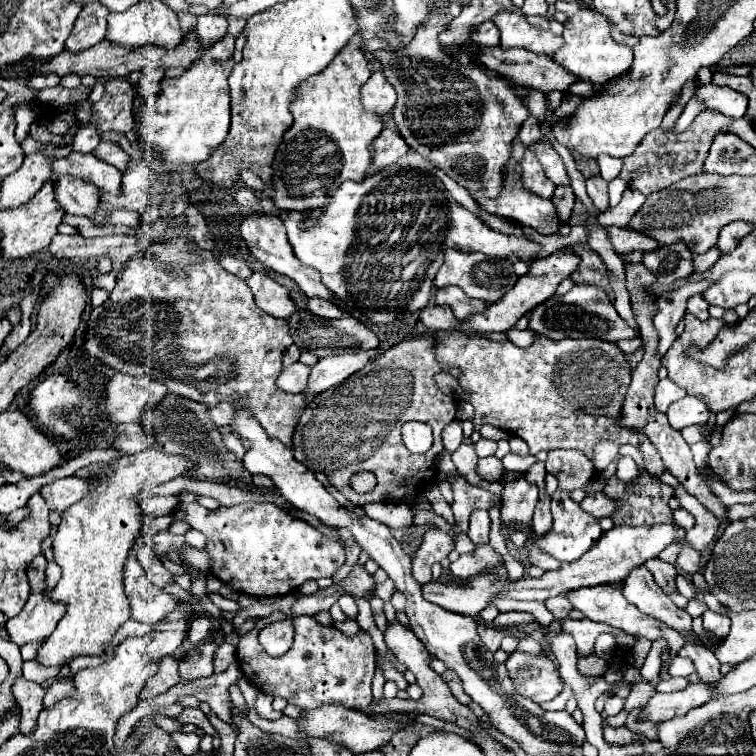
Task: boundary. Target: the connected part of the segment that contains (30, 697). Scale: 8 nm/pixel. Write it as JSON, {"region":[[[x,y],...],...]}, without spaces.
{"region":[[[20,676],[14,684],[12,684],[12,694],[16,704],[22,710],[22,718],[20,718],[20,730],[22,734],[28,734],[36,728],[36,720],[38,714],[42,710],[42,700],[44,700],[44,688],[36,682],[26,682],[24,676]]]}

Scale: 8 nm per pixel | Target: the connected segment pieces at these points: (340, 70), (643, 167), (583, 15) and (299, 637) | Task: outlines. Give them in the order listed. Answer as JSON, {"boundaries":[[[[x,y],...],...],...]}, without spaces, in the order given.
{"boundaries":[[[[352,40],[324,72],[312,76],[302,88],[298,88],[296,102],[290,106],[294,124],[284,134],[272,162],[270,200],[276,208],[288,212],[322,208],[338,184],[344,180],[362,182],[370,176],[370,144],[382,132],[384,122],[380,114],[368,112],[360,102],[360,88],[368,78],[368,60],[358,52],[358,44]]],[[[702,112],[696,116],[696,120],[690,124],[688,130],[682,134],[670,130],[654,130],[642,138],[642,142],[636,146],[636,152],[624,158],[624,166],[620,172],[620,178],[628,182],[630,188],[640,190],[642,194],[652,194],[662,188],[668,188],[674,182],[680,182],[686,176],[700,174],[702,172],[702,160],[706,160],[712,138],[718,132],[726,132],[732,120],[726,120],[726,116],[718,116],[716,112]]],[[[557,2],[555,7],[565,13],[569,21],[564,24],[564,46],[552,54],[556,64],[560,64],[564,70],[568,70],[580,80],[590,80],[596,88],[606,84],[606,80],[614,80],[618,72],[626,72],[626,68],[630,68],[632,48],[620,46],[612,40],[610,26],[602,14],[588,10],[578,2]]],[[[272,612],[266,618],[258,618],[254,628],[240,636],[236,656],[246,678],[260,690],[272,696],[282,696],[298,708],[316,708],[318,704],[342,704],[346,708],[364,712],[372,704],[372,676],[374,676],[374,642],[366,630],[360,630],[354,638],[344,638],[334,626],[322,626],[314,616],[294,618],[296,638],[292,648],[278,658],[272,658],[258,644],[260,628],[274,620],[288,618],[284,612]]]]}

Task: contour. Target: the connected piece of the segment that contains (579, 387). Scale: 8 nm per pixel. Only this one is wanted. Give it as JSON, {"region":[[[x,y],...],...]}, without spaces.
{"region":[[[436,330],[438,360],[444,364],[458,364],[462,368],[460,386],[470,392],[474,406],[474,424],[492,424],[522,438],[530,446],[530,454],[540,450],[576,448],[592,456],[592,448],[600,440],[614,440],[618,444],[632,444],[644,456],[648,474],[664,472],[658,450],[646,436],[618,428],[618,408],[630,384],[630,366],[624,352],[598,338],[554,342],[538,336],[530,348],[518,348],[510,340],[494,342],[484,336],[454,336],[454,332]]]}

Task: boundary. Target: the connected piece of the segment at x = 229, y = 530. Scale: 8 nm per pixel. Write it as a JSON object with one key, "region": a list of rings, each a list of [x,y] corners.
{"region":[[[182,502],[172,516],[174,520],[188,522],[190,528],[206,536],[208,542],[204,550],[210,556],[212,574],[224,584],[238,584],[242,594],[254,598],[292,594],[306,580],[332,578],[346,560],[344,548],[338,542],[326,538],[314,526],[290,516],[272,502],[242,502],[230,508],[220,506],[218,510],[206,510],[198,502]]]}

